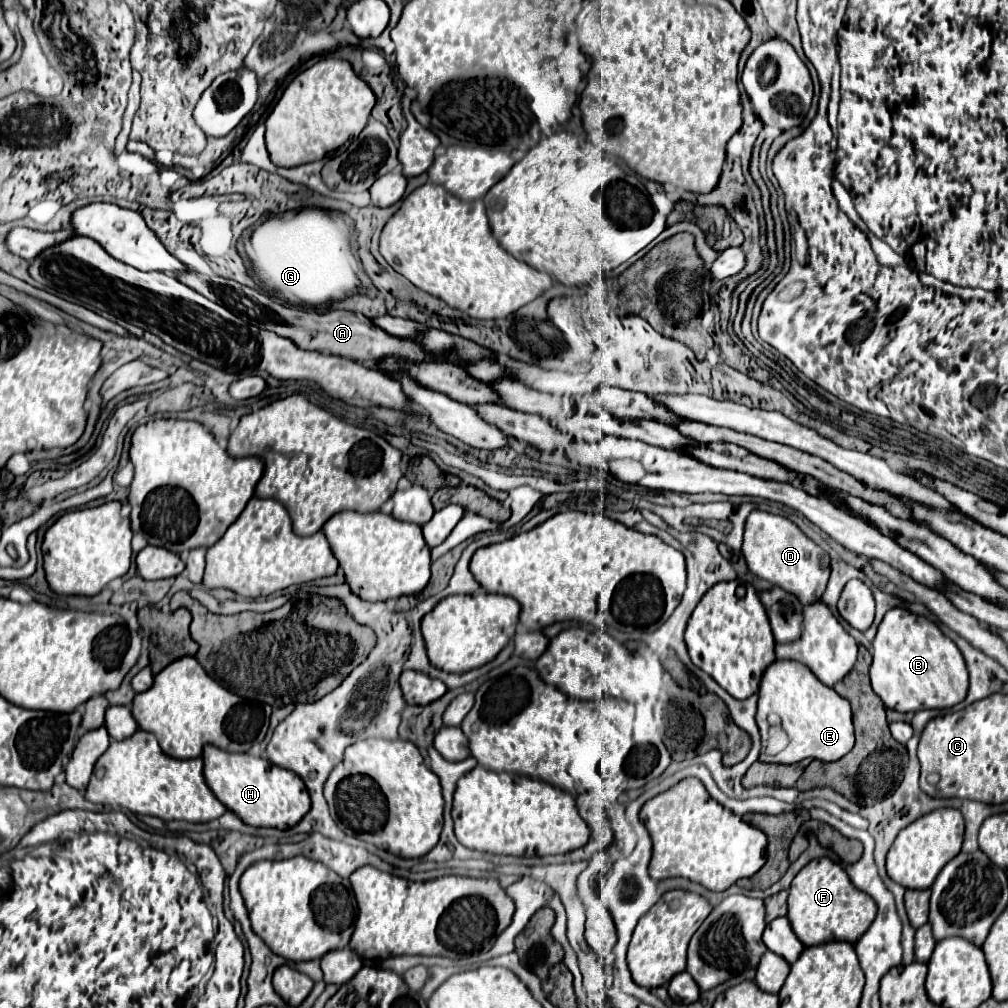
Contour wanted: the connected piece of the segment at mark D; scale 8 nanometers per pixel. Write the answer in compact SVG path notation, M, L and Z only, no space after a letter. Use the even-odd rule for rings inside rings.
M753 511L745 523L741 551L753 575L785 589L803 605L811 605L821 599L829 581L829 555L807 535L803 535L793 521L765 511Z

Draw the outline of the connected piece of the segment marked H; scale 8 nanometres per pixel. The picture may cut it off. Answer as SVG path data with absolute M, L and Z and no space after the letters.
M205 745L201 759L207 787L229 811L233 811L247 825L291 829L311 807L311 799L301 777L287 769L279 769L265 757L227 753L215 745Z

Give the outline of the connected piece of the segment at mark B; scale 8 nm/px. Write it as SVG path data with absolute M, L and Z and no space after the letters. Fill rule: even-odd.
M893 607L877 627L871 647L871 685L887 709L899 713L921 709L951 709L967 695L969 677L957 645L937 625L905 607Z

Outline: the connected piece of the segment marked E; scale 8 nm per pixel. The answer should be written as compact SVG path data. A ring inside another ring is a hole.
M773 661L765 669L759 685L755 719L761 731L759 761L765 763L791 765L803 759L837 761L839 757L847 755L855 745L849 701L837 695L831 687L823 685L813 673L809 673L805 665L795 661ZM771 725L781 725L781 728ZM767 729L769 729L768 744Z

